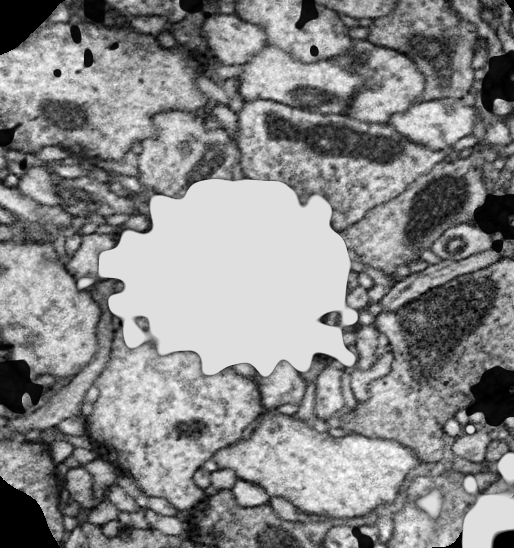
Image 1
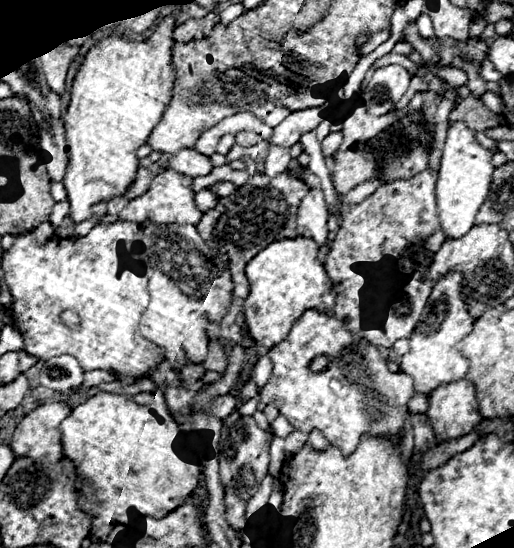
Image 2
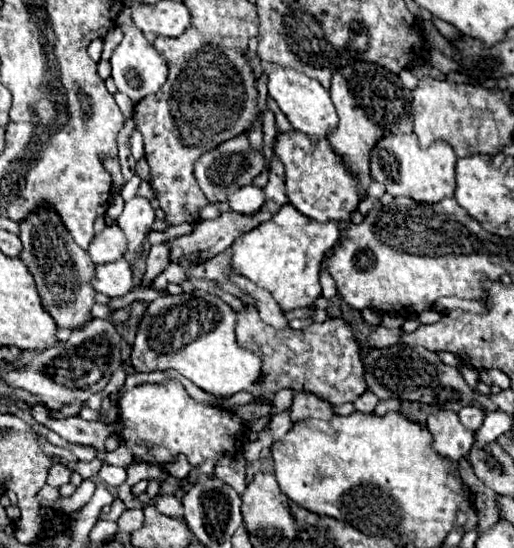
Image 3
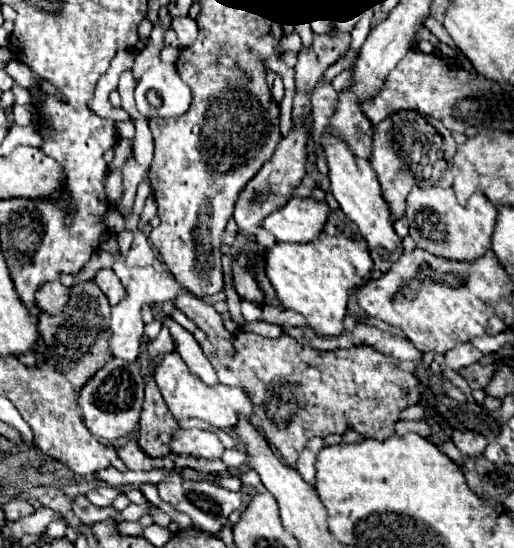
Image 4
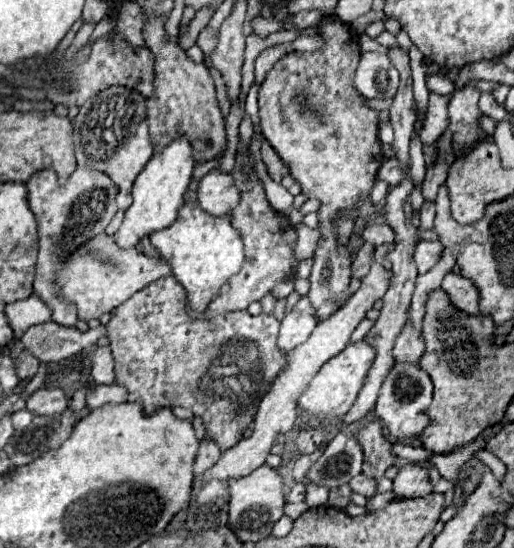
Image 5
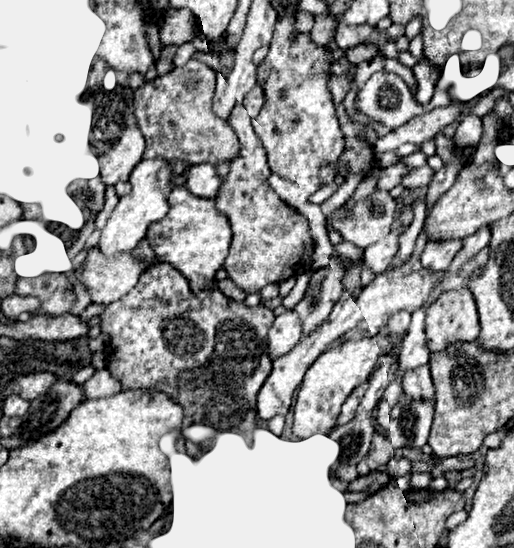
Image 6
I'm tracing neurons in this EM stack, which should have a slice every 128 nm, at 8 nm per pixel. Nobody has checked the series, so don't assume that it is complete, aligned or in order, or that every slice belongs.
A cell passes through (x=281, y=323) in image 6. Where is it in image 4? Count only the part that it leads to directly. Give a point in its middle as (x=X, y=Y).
(x=202, y=313)

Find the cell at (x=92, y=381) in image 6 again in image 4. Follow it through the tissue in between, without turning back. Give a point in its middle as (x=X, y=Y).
(x=422, y=429)

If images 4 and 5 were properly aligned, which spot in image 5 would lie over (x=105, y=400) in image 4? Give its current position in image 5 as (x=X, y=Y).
(x=417, y=383)

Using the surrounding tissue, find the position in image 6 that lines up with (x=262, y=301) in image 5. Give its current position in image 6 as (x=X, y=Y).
(x=258, y=291)

